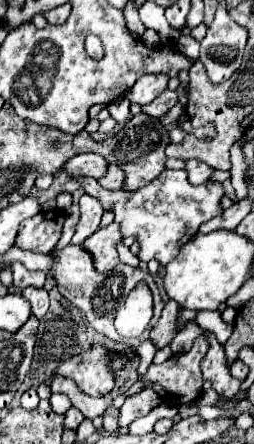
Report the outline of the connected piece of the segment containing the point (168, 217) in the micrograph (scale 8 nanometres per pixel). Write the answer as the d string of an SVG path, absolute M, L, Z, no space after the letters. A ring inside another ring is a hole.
M164 170L160 178L152 180L150 184L142 186L136 192L124 192L124 190L104 190L96 180L92 178L78 178L82 184L84 192L100 200L104 210L114 212L114 222L120 224L122 236L148 236L152 242L146 242L150 252L142 254L142 260L162 260L162 250L164 250L164 260L160 262L162 266L168 264L170 260L170 246L172 246L172 258L176 258L178 250L198 232L200 224L222 214L220 208L220 198L224 196L222 184L202 184L202 186L192 186L186 178L184 170ZM106 196L114 196L106 202ZM164 196L172 196L172 202L166 200Z

